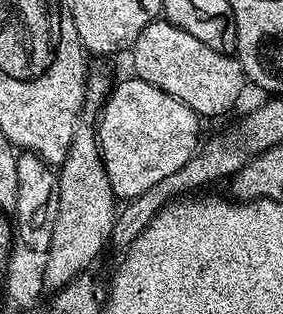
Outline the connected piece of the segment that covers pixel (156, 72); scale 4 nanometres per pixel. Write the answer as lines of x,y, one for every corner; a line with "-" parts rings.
165,19
150,20
144,31
140,31
128,56
134,60
133,76
139,77
144,83
152,83
152,87
160,87
160,91
172,95
172,99
180,99
180,103
184,103
202,119
218,117
221,113
228,112
241,99
242,88
247,88
248,85
246,72
243,71
237,56
212,51
208,43
200,43
196,35
188,35
188,31
176,27

